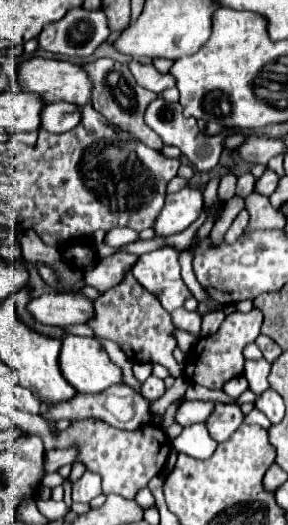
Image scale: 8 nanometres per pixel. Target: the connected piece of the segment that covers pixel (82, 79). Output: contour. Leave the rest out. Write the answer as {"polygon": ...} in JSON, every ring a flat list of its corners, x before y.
{"polygon":[[33,56,19,64,19,74,21,74,21,88,25,92,37,94,39,98,45,98,47,102,73,102,73,104,91,102,91,82,87,74,81,70,81,66,69,60,49,60]]}

